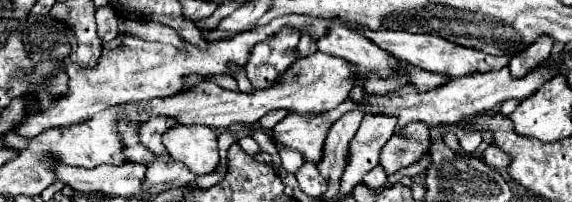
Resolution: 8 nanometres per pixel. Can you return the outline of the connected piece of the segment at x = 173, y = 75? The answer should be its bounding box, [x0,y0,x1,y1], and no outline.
[17,16,331,138]

